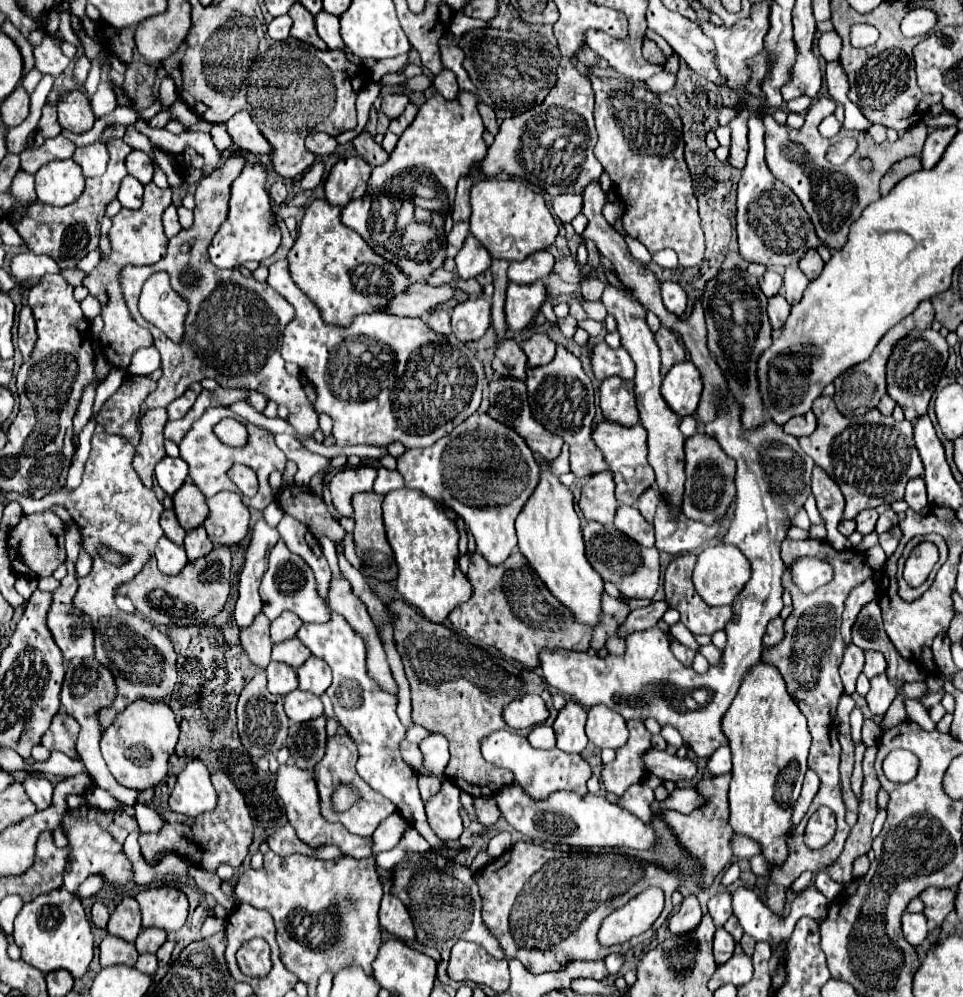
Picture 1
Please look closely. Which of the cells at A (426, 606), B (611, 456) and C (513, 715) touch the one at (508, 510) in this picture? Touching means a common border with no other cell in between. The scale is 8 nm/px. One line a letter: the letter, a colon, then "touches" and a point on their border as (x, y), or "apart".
A: touches (425, 494)
B: apart
C: apart

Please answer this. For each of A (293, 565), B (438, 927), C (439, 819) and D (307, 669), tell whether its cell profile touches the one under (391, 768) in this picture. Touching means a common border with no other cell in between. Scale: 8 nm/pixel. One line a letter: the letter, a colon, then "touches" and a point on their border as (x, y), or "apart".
A: touches (320, 623)
B: touches (435, 850)
C: touches (430, 825)
D: touches (328, 666)

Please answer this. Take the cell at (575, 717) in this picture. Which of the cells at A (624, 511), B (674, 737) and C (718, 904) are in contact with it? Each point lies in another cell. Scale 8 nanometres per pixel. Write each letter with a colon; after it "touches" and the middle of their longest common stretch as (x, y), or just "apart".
A: apart
B: apart
C: apart

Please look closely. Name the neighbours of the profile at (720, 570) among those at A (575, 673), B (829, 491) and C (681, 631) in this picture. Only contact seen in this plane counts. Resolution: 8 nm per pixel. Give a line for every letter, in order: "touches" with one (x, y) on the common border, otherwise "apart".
A: touches (748, 562)
B: apart
C: apart

